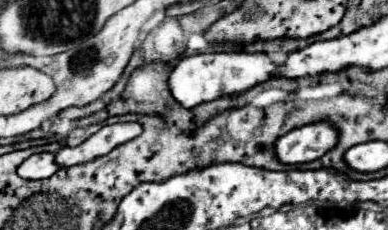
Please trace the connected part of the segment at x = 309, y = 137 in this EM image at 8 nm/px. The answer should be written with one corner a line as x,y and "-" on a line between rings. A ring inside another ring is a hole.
316,121
292,129
276,141
276,155
282,163
300,165
320,159
336,147
338,129
330,121

